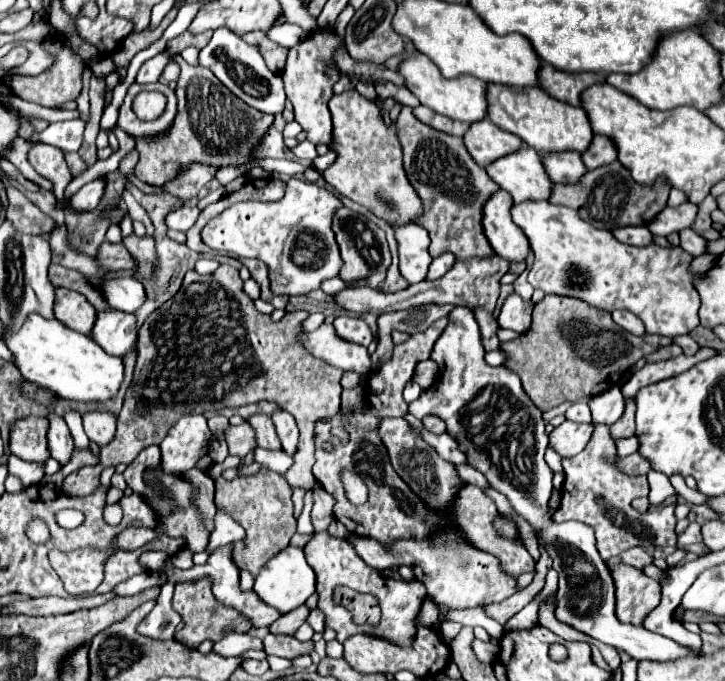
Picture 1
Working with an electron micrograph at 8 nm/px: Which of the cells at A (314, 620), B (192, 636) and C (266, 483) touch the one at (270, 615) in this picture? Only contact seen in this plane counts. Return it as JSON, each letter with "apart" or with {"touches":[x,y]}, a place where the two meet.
{"A":"apart","B":{"touches":[217,598]},"C":{"touches":[233,558]}}

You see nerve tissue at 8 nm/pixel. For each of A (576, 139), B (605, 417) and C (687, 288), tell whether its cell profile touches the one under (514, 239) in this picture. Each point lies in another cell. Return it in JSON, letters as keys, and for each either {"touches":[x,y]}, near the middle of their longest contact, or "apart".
{"A":"apart","B":"apart","C":{"touches":[519,226]}}

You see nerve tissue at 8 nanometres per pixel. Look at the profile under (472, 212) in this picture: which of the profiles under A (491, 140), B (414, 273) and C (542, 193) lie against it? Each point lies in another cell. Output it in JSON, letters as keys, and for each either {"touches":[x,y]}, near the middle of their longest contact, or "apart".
{"A":{"touches":[471,155]},"B":{"touches":[428,236]},"C":{"touches":[491,178]}}

